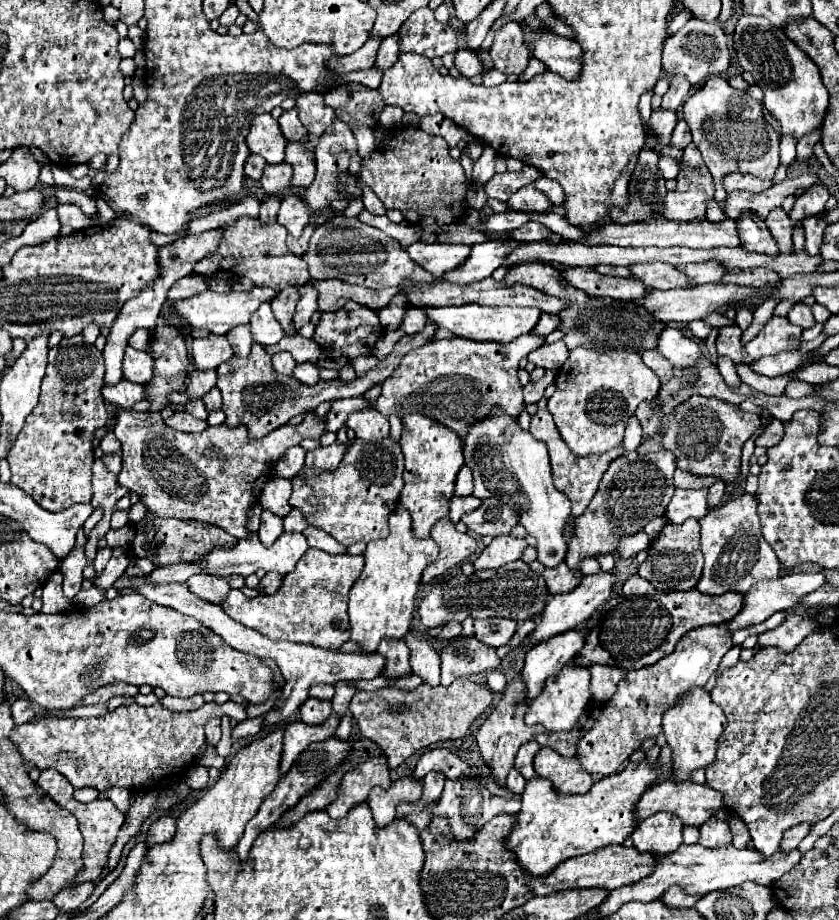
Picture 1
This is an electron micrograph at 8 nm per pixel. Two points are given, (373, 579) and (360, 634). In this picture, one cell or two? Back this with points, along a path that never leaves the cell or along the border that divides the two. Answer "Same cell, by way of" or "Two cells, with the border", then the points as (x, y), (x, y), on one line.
Same cell, by way of (370, 588), (360, 633)

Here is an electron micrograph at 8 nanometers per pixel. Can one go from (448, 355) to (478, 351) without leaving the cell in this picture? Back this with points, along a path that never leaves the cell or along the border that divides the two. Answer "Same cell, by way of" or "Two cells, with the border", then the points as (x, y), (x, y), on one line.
Same cell, by way of (478, 350)

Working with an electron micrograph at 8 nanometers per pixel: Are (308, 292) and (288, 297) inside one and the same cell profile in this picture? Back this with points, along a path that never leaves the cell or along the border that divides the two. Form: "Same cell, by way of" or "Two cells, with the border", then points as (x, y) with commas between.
Two cells, with the border (297, 332), (296, 329), (294, 329), (294, 326), (292, 325), (292, 319), (295, 313), (297, 302), (299, 302), (300, 300), (299, 290), (303, 286)

